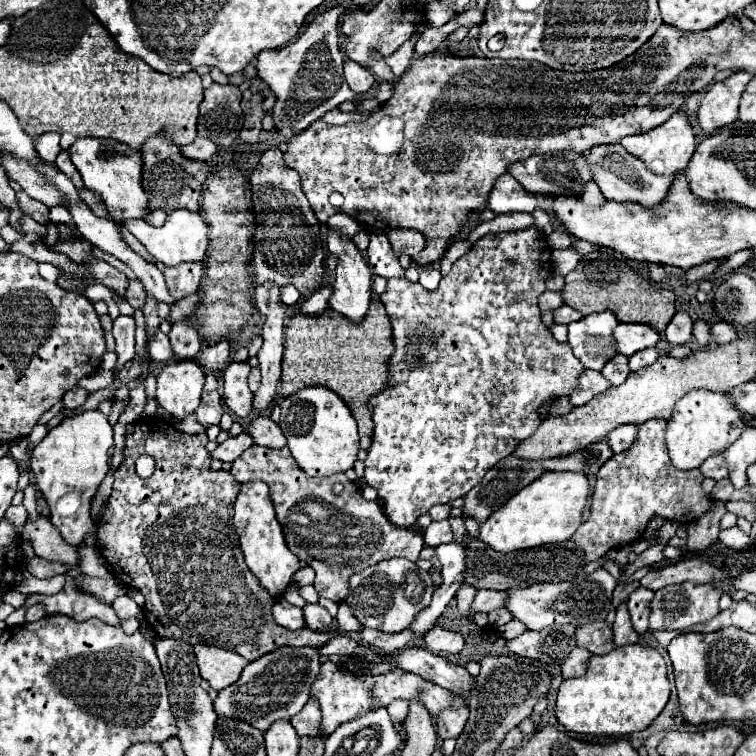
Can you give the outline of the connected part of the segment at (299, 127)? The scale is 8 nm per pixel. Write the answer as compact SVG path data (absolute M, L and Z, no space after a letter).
M340 4L328 12L322 12L312 24L306 26L306 32L298 36L298 40L286 48L264 50L256 56L257 75L276 96L276 104L272 108L274 130L286 140L304 132L328 110L338 108L342 102L354 96L342 72L344 56L338 50L338 18L348 10L348 6Z

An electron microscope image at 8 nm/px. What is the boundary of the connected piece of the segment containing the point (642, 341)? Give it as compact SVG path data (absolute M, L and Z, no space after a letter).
M618 324L612 334L616 338L616 350L622 356L632 356L648 346L656 346L660 340L658 330L640 324Z

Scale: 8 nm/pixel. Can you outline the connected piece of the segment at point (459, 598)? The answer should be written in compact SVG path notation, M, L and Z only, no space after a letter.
M462 584L460 590L456 592L456 606L458 606L458 610L460 610L462 616L468 614L470 604L472 604L472 600L474 600L474 594L476 594L476 588L470 586L470 584Z

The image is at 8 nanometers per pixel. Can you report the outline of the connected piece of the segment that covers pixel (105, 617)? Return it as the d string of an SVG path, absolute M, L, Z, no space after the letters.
M70 576L66 578L66 586L58 594L52 594L52 596L32 594L32 596L26 598L26 604L28 606L42 604L46 608L48 616L62 614L62 616L68 616L76 622L84 622L84 620L90 620L90 618L100 618L106 624L112 624L112 626L118 624L118 618L112 612L112 606L100 602L92 594L82 592L78 588L78 584L74 582L74 578L70 578Z

